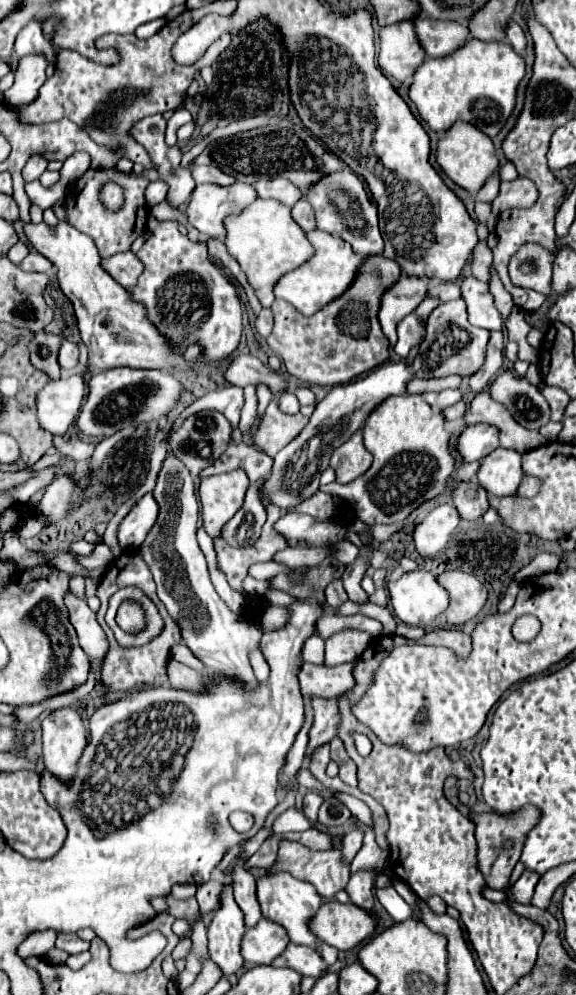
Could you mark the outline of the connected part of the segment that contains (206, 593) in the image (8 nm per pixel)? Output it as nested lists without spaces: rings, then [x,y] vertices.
[[[167,457],[157,475],[153,493],[161,511],[141,549],[145,561],[149,563],[149,569],[153,571],[159,599],[173,615],[173,619],[181,623],[183,643],[193,651],[197,659],[201,659],[213,673],[237,679],[255,689],[257,679],[249,663],[249,653],[253,649],[259,649],[263,633],[253,623],[247,623],[239,613],[233,615],[209,579],[207,561],[195,537],[199,523],[199,495],[189,469],[179,459]]]

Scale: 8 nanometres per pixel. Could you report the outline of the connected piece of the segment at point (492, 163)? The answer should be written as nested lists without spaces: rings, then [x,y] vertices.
[[[457,123],[453,131],[447,131],[441,137],[437,145],[437,163],[459,187],[467,189],[471,195],[475,195],[499,169],[499,157],[493,141],[483,131],[477,131],[477,127],[469,127],[469,123]]]

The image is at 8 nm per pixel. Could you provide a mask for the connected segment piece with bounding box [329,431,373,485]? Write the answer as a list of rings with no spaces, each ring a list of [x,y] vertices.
[[[357,431],[353,439],[345,441],[333,455],[331,455],[331,467],[336,474],[337,483],[351,483],[363,475],[369,465],[373,463],[373,455],[363,445],[363,433]]]

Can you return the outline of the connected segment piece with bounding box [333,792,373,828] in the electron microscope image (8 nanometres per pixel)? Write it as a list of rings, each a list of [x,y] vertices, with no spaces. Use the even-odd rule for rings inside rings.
[[[334,792],[333,795],[351,811],[353,816],[365,825],[373,828],[371,811],[363,801],[342,792]]]

